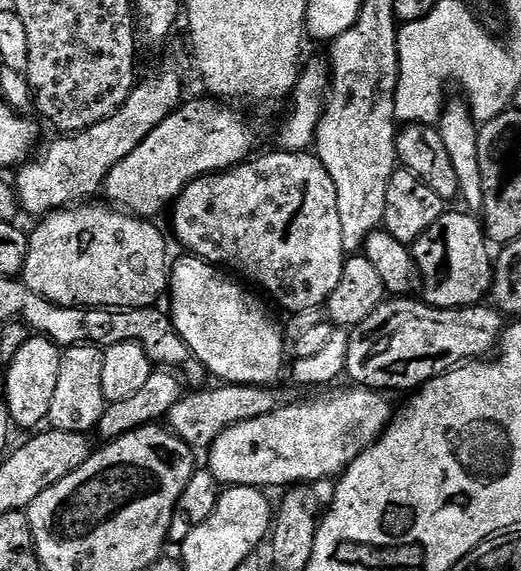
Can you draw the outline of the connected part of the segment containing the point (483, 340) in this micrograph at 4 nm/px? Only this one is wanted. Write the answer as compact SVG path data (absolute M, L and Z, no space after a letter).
M388 297L355 328L346 375L369 389L419 389L453 367L487 356L487 351L499 344L505 327L505 316L491 305L442 309L416 297Z

